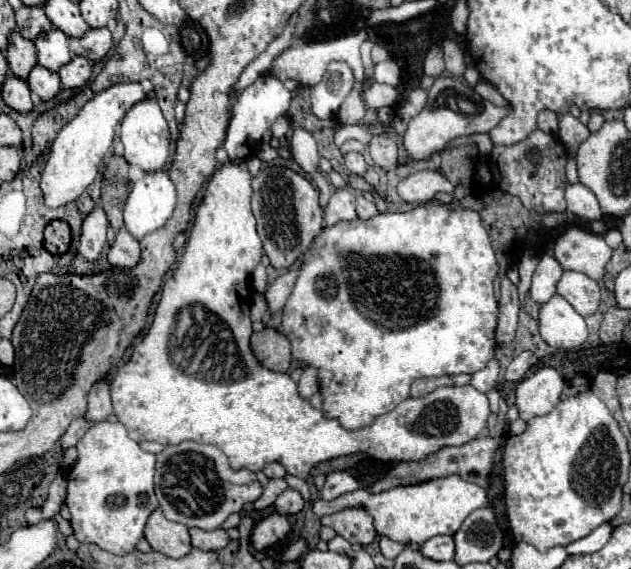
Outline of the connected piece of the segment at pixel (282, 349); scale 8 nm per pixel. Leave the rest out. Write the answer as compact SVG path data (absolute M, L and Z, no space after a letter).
M273 328L251 336L251 350L255 358L273 372L287 372L291 368L291 344Z

